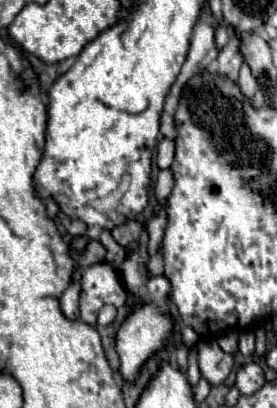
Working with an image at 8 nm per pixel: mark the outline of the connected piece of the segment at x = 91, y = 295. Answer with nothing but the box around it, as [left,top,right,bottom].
[79,263,127,325]

